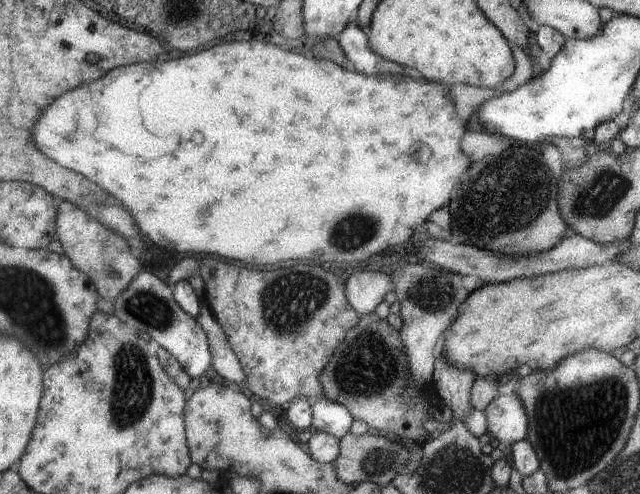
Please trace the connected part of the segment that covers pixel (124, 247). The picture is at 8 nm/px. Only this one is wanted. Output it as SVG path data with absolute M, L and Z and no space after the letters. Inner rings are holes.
M63 201L59 206L57 231L63 254L78 270L90 277L97 288L98 297L102 299L112 300L124 292L134 273L140 271L140 261L134 261L128 251L128 244L121 235L103 226L97 218L70 202Z

